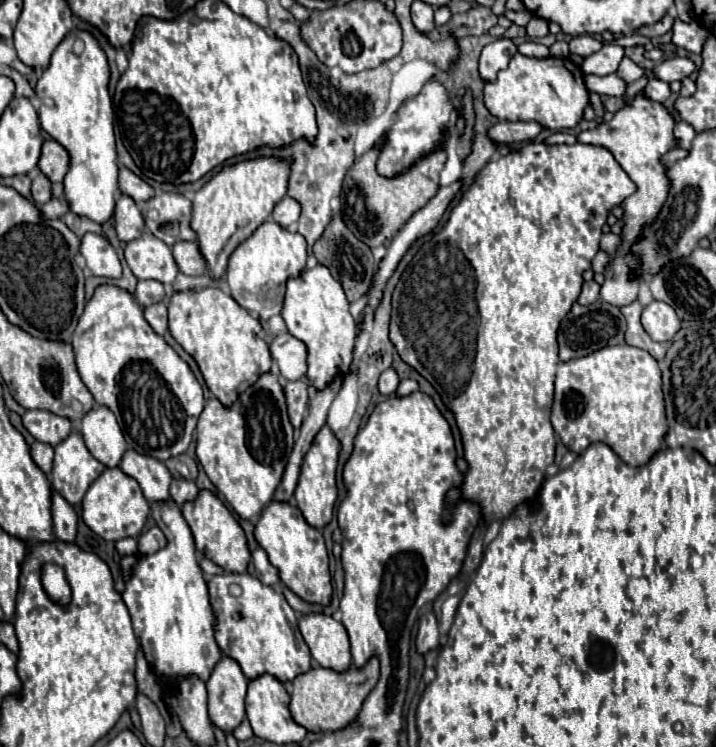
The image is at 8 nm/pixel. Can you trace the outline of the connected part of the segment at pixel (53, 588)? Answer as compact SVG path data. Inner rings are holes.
M44 565L42 569L42 585L52 601L66 605L70 601L70 587L64 577L62 567L58 565Z

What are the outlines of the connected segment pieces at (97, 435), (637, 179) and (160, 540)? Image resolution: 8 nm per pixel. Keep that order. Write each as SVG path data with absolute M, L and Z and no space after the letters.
M104 405L92 407L90 413L82 417L80 433L88 451L106 467L116 467L128 449L114 413Z
M636 95L624 109L620 109L612 117L612 121L598 125L598 129L588 129L588 131L582 131L576 135L576 139L580 143L608 147L612 151L612 155L618 159L618 163L622 165L622 169L638 185L638 191L632 197L624 199L624 203L622 203L622 209L626 213L626 217L624 217L626 227L622 233L622 241L628 247L640 237L642 229L656 219L662 203L666 201L670 181L666 177L666 167L660 163L660 157L676 147L672 129L674 129L674 119L664 109L662 103L650 101L642 95Z
M150 527L140 539L138 539L138 553L140 555L150 555L156 553L158 549L162 549L166 545L166 537L160 531L160 527Z

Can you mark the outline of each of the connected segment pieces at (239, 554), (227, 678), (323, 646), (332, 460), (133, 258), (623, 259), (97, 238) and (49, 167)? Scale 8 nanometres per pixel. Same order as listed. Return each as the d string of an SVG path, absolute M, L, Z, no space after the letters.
M200 489L198 497L194 501L186 501L186 505L182 505L182 515L192 529L196 549L204 549L204 555L208 559L212 559L214 563L218 563L224 571L232 571L232 573L246 571L246 567L252 559L246 535L240 527L240 523L236 521L234 513L228 509L228 505L218 495L214 495L208 489Z
M222 655L206 681L208 715L222 731L232 731L246 717L246 685L248 679L244 677L240 665L232 657Z
M310 613L304 615L298 625L306 645L310 647L310 655L318 665L338 673L350 669L352 655L348 633L340 621L324 613Z
M324 425L314 437L310 449L306 451L306 457L300 467L300 477L298 477L298 487L294 491L294 499L302 515L312 527L322 529L324 525L330 523L334 515L334 503L338 499L338 487L336 487L336 469L338 469L338 455L340 455L340 441L332 433L328 425Z
M148 231L126 245L124 257L138 279L156 279L170 287L178 275L178 265L174 265L172 249Z
M616 253L612 257L612 263L606 271L606 279L604 279L602 289L600 289L600 297L606 303L616 305L616 307L624 307L636 299L640 279L628 277L628 271L632 267L636 267L636 259L630 253L626 253L626 255Z
M86 233L80 241L80 251L86 257L86 265L92 275L98 275L98 277L120 277L122 275L120 259L106 235Z
M48 139L42 145L38 167L50 181L62 181L70 169L70 155L62 149L62 145L58 145L58 141Z

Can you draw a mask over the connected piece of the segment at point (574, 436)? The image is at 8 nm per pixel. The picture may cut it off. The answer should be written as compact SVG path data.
M614 345L560 363L552 427L572 453L582 453L590 443L606 443L626 465L646 465L662 447L662 439L668 431L662 377L656 359L644 349Z

